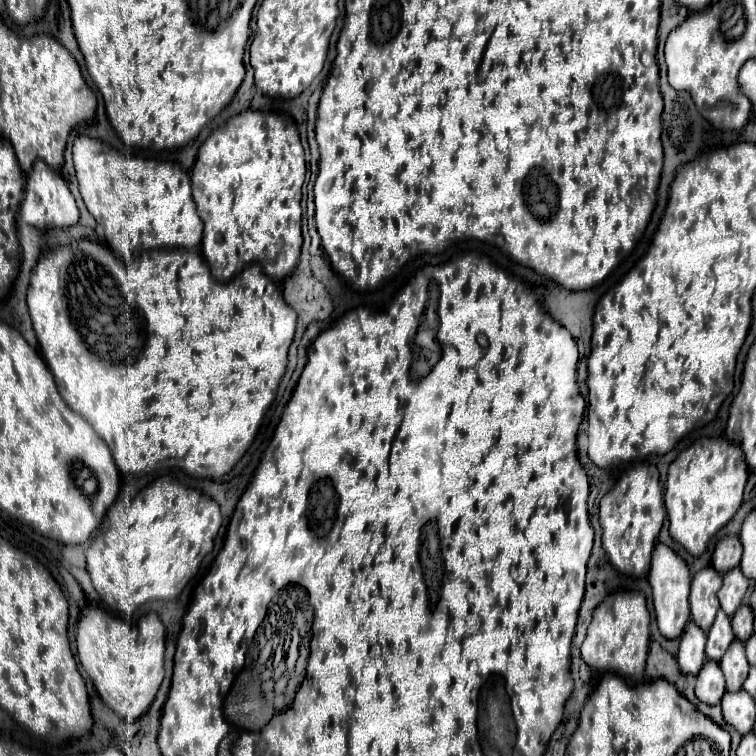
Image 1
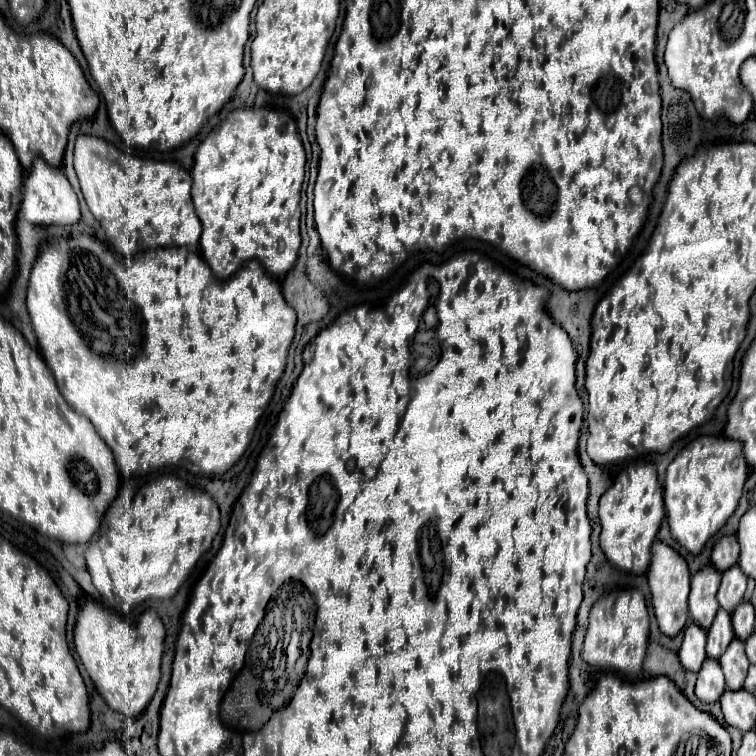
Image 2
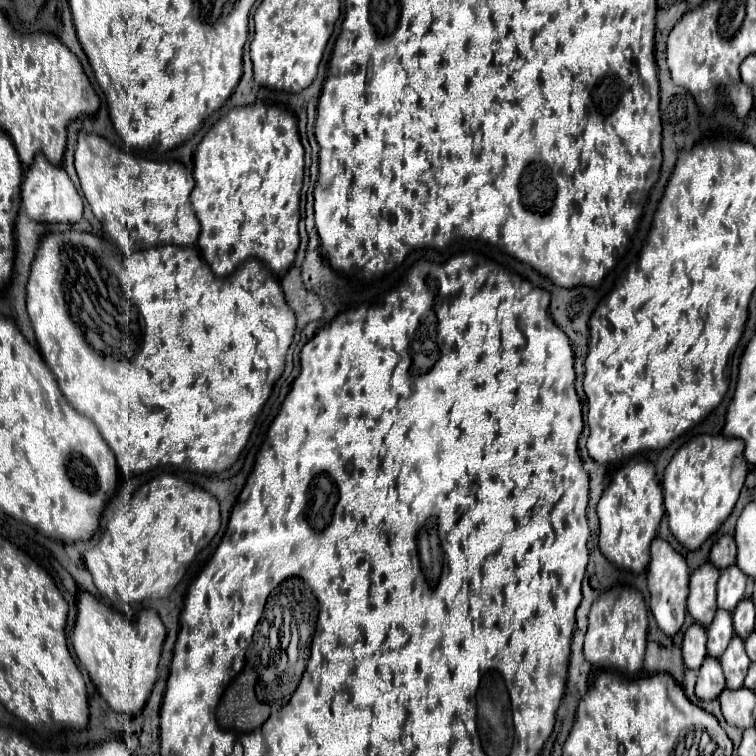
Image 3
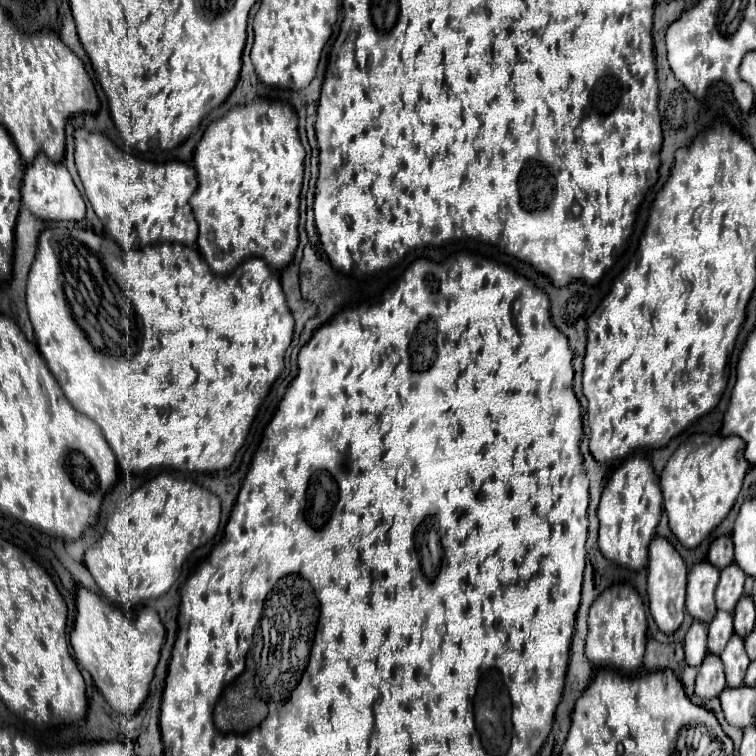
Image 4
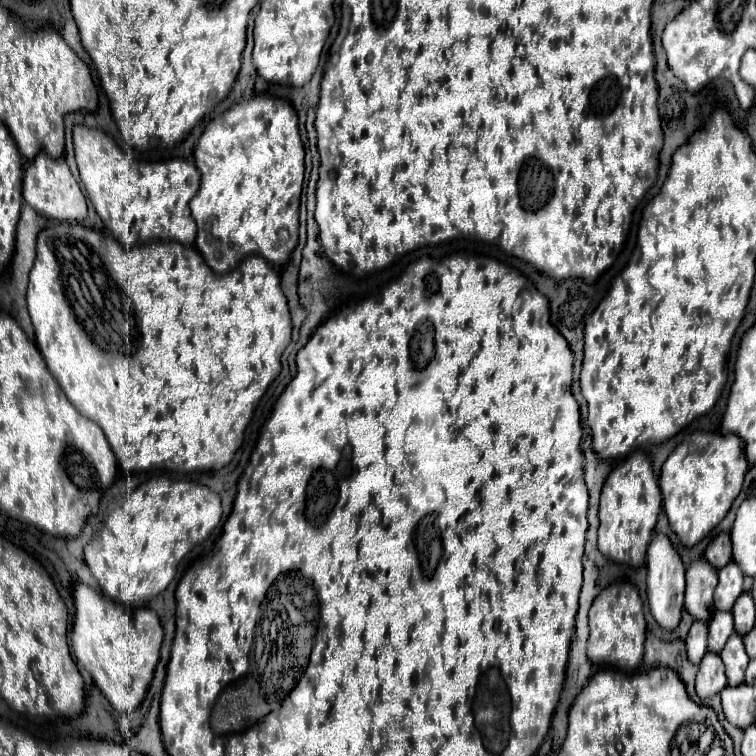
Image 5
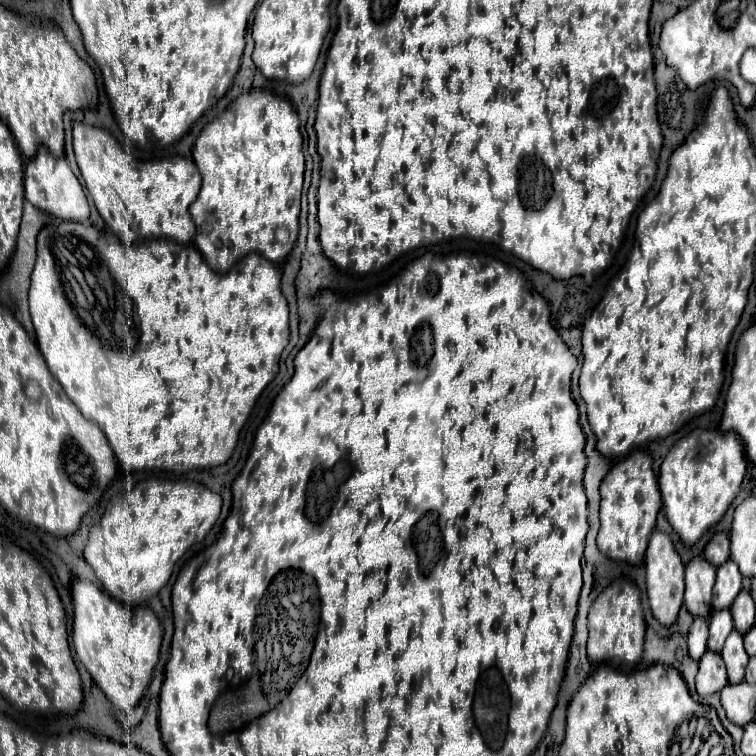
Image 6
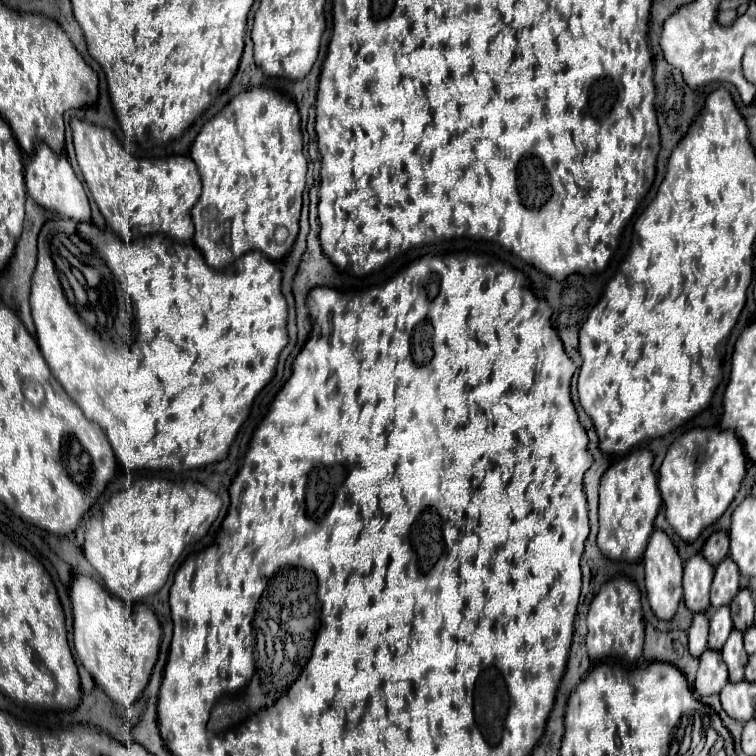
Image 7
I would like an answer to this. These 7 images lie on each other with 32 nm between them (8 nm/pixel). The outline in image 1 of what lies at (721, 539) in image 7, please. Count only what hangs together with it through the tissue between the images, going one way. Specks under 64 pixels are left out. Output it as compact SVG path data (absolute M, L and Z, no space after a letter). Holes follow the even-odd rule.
M724 536L716 548L714 548L714 554L712 554L712 566L724 574L728 570L732 570L734 566L738 566L740 562L740 556L742 556L742 544L738 540L738 536Z

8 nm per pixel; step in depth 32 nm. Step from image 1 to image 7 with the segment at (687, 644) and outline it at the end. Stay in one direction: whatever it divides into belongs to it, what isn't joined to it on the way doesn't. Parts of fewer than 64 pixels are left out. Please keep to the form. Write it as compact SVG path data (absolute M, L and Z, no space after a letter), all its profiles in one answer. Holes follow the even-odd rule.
M704 612L694 614L688 638L690 638L690 654L694 658L700 658L700 654L706 650L708 644L708 616Z

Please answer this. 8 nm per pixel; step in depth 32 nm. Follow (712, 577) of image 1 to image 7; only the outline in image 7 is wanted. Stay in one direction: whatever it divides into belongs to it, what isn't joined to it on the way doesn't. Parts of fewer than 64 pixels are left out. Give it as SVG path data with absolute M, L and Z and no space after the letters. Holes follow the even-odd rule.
M694 554L684 564L684 602L692 612L704 612L710 606L710 584L714 566L704 560L702 554Z

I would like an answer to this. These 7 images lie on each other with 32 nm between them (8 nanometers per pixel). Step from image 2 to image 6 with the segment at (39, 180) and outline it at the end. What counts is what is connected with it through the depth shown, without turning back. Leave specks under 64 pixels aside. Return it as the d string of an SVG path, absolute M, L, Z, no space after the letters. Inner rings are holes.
M40 146L38 152L26 164L24 190L26 190L26 200L30 200L40 210L54 214L56 218L74 220L74 222L86 222L90 218L90 206L88 206L84 190L82 190L82 184L72 174L66 158L52 156L48 152L48 148L44 148L44 146Z

